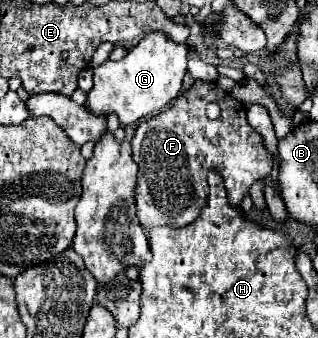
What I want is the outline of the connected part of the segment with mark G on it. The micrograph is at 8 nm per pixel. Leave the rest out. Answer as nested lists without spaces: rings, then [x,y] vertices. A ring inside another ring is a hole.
[[[164,33],[144,37],[120,61],[106,61],[94,67],[94,87],[88,91],[86,109],[92,115],[118,115],[122,127],[138,121],[148,113],[158,113],[180,95],[182,79],[186,75],[188,49],[182,43],[170,41]]]

